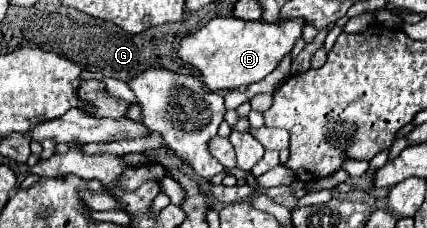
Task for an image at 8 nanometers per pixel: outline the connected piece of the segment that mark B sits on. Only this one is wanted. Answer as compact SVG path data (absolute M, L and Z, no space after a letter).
M213 18L203 28L183 38L177 54L183 62L189 62L203 74L203 82L209 90L237 90L259 82L273 72L303 36L303 28L305 20L281 20L267 24L263 20Z

